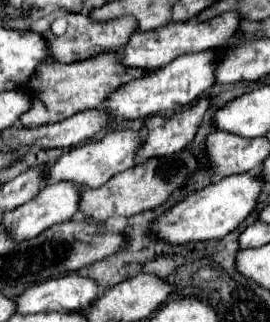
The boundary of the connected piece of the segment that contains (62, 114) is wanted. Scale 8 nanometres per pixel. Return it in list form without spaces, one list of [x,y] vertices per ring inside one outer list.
[[[102,52],[92,58],[78,60],[74,64],[46,62],[38,66],[36,78],[28,84],[30,90],[34,92],[34,100],[32,108],[26,114],[22,114],[20,122],[26,128],[34,128],[40,124],[60,122],[82,110],[102,108],[102,104],[110,98],[110,94],[114,94],[114,90],[142,76],[146,76],[146,70],[130,70],[130,66],[122,66],[122,62],[118,62],[118,52]]]

